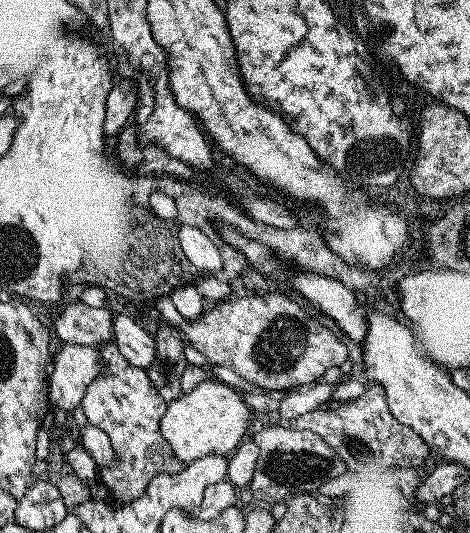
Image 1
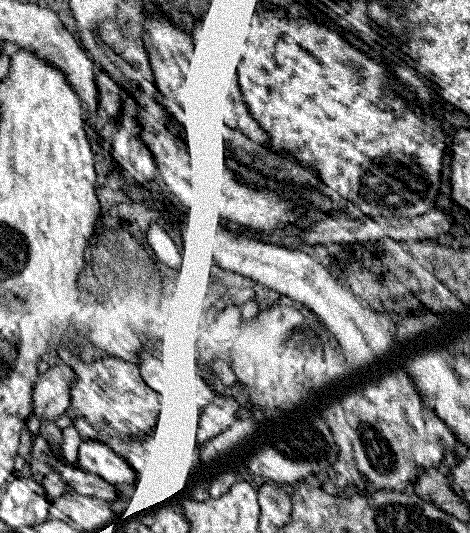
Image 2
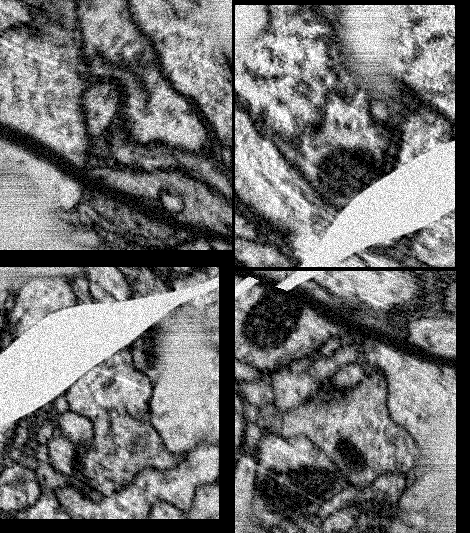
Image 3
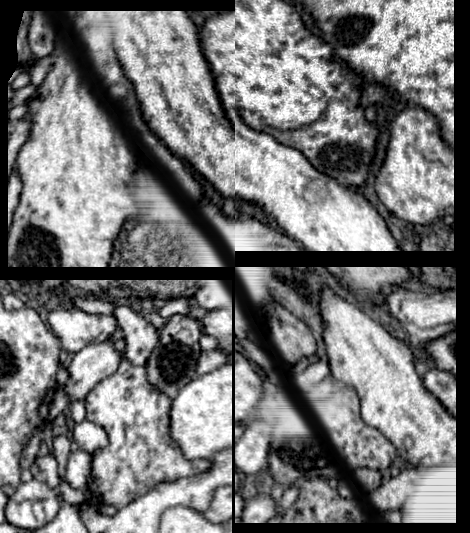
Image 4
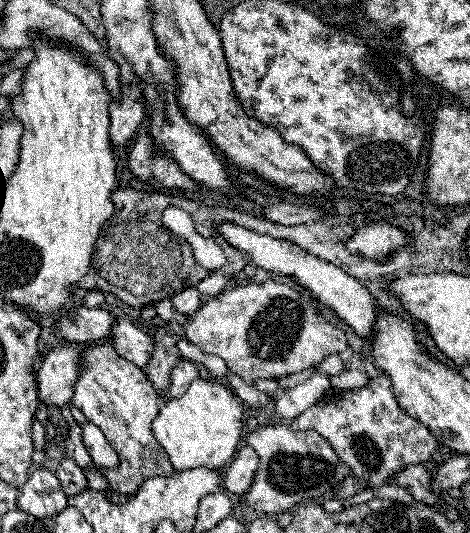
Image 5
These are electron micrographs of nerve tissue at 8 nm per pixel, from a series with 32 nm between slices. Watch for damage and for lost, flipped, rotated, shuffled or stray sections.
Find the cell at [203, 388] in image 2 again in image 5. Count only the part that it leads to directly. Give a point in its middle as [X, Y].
[131, 343]

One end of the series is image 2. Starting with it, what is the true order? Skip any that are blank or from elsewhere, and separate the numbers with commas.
2, 5, 1, 3, 4

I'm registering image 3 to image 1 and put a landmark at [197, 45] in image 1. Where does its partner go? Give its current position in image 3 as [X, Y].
[189, 21]

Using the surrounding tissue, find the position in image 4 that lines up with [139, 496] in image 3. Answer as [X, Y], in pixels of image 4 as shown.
[152, 504]

